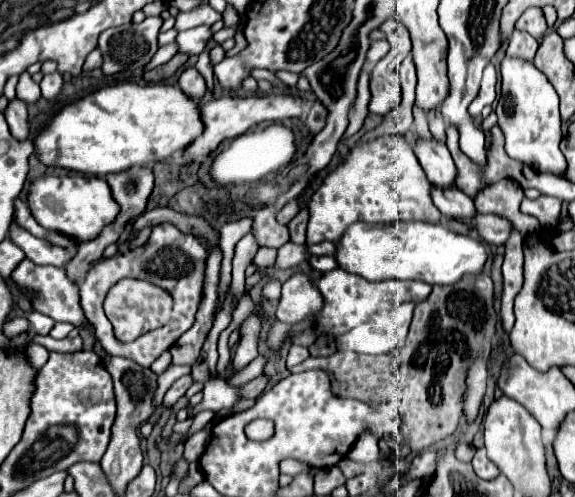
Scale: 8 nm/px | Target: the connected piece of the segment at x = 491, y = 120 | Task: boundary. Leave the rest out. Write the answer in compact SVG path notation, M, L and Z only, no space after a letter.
M493 110L483 121L482 128L485 134L485 145L486 148L489 148L491 146L491 142L493 141L493 138L490 133L490 129L497 124L497 115L495 111Z

